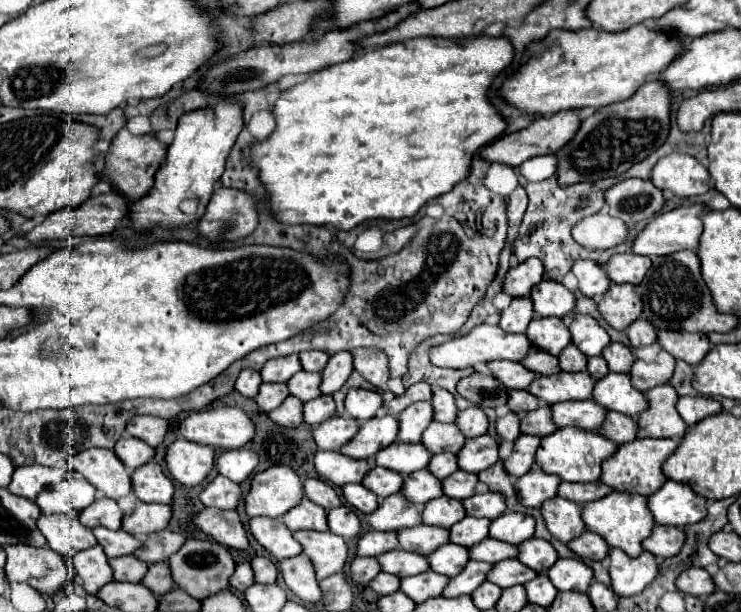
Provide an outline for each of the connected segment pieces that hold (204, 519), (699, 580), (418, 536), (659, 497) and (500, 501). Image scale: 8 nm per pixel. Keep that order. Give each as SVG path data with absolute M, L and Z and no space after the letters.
M204 508L196 518L194 524L210 534L216 542L236 548L236 550L246 550L248 548L248 534L242 526L242 520L236 510L216 510L216 508Z
M688 568L676 580L678 590L692 594L692 596L708 596L716 592L712 576L704 568Z
M414 526L414 528L404 528L398 532L398 540L400 546L404 550L412 550L418 554L432 554L434 550L438 550L440 546L450 542L450 530L440 528L440 526Z
M668 480L648 502L656 524L688 526L700 522L708 514L708 500L696 494L688 484Z
M486 492L486 494L474 494L472 498L464 500L466 512L476 518L498 518L506 512L506 498L500 492Z

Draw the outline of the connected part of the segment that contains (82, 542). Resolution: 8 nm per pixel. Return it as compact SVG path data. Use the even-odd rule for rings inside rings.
M68 514L40 516L38 528L46 536L48 546L60 552L62 556L70 552L80 552L98 544L92 530L84 526L76 516L68 516Z

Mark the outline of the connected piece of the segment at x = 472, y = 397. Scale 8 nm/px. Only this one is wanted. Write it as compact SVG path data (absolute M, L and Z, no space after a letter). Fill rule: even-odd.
M470 374L458 382L458 392L480 408L498 408L508 404L508 390L506 386L496 380L492 374Z

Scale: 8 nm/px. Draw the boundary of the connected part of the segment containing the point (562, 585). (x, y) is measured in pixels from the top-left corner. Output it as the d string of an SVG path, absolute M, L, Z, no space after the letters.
M560 558L560 560L556 560L554 566L550 566L548 576L560 592L570 592L570 590L588 592L590 584L594 580L594 570L588 564L584 564L582 560Z

